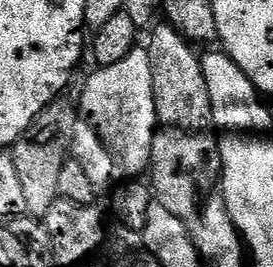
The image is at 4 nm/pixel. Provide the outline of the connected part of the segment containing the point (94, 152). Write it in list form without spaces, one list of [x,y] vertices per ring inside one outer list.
[[[135,46],[129,53],[129,57],[117,61],[117,65],[95,69],[83,87],[83,96],[77,99],[77,106],[80,121],[75,126],[73,155],[84,166],[85,172],[96,188],[104,189],[107,186],[110,188],[132,177],[142,176],[148,170],[157,120],[153,93],[153,69],[149,65],[149,53],[146,46]]]

